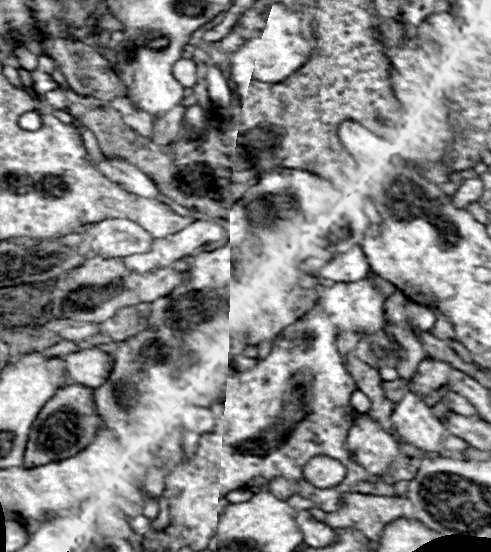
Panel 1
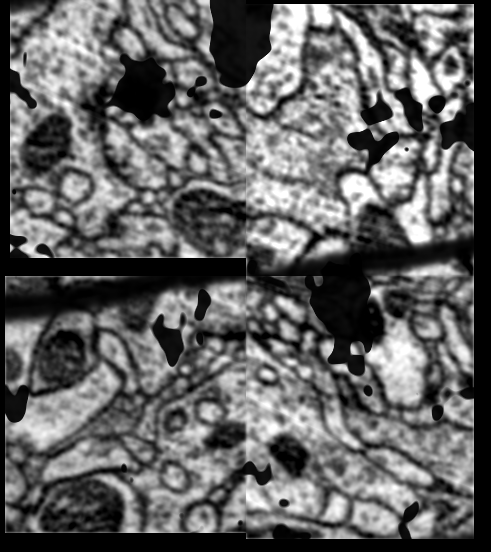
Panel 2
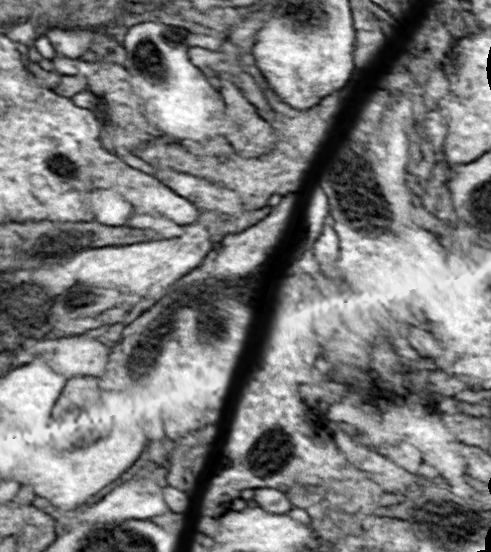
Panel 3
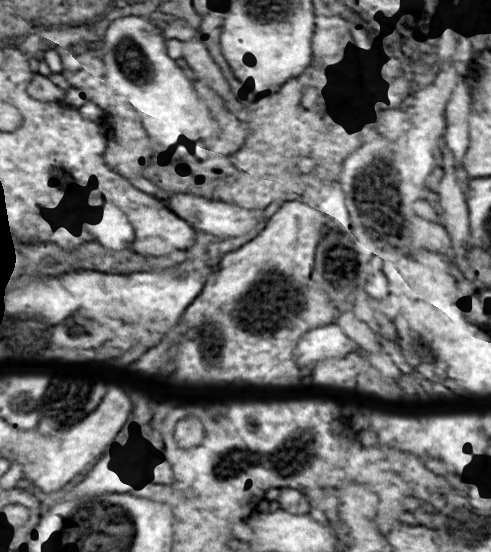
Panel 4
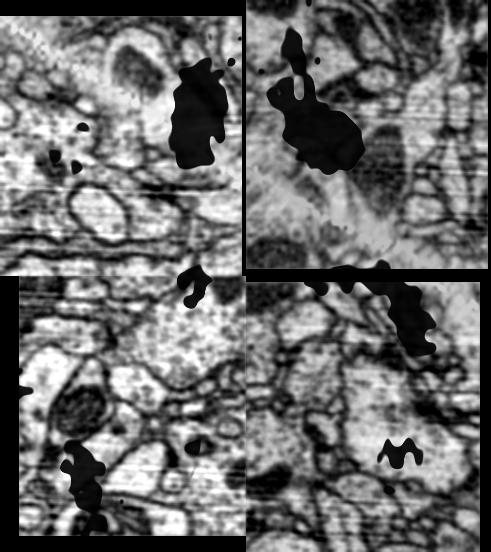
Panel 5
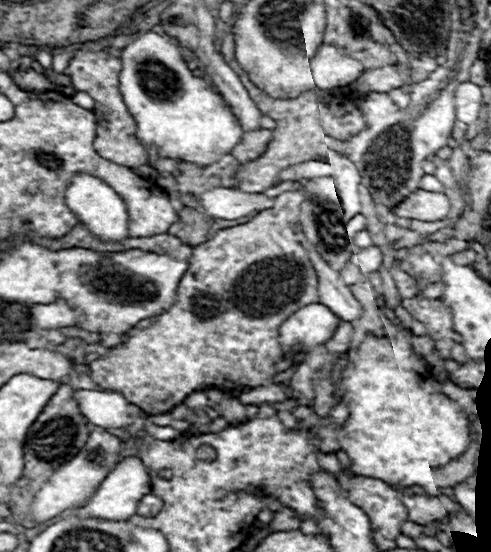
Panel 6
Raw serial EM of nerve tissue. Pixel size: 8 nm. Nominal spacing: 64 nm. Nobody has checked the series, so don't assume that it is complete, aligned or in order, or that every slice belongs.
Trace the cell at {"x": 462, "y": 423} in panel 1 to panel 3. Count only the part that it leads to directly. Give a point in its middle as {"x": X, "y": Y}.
{"x": 481, "y": 465}

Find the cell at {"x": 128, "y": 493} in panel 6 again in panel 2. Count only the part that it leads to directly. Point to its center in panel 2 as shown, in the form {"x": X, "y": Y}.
{"x": 97, "y": 454}

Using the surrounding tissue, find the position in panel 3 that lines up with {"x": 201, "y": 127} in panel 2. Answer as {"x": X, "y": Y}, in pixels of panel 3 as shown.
{"x": 436, "y": 434}

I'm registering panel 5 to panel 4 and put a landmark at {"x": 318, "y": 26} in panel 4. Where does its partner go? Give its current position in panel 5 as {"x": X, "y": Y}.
{"x": 320, "y": 7}

